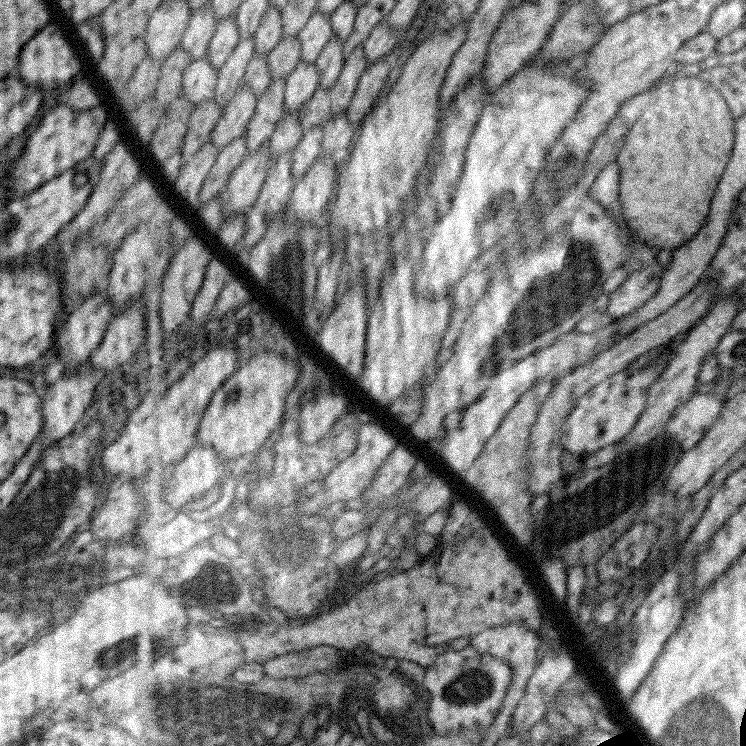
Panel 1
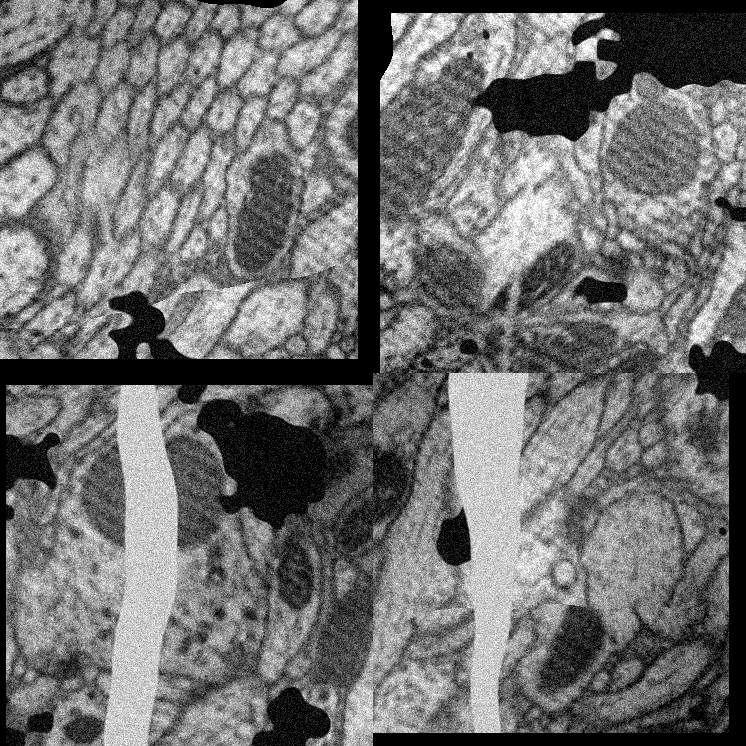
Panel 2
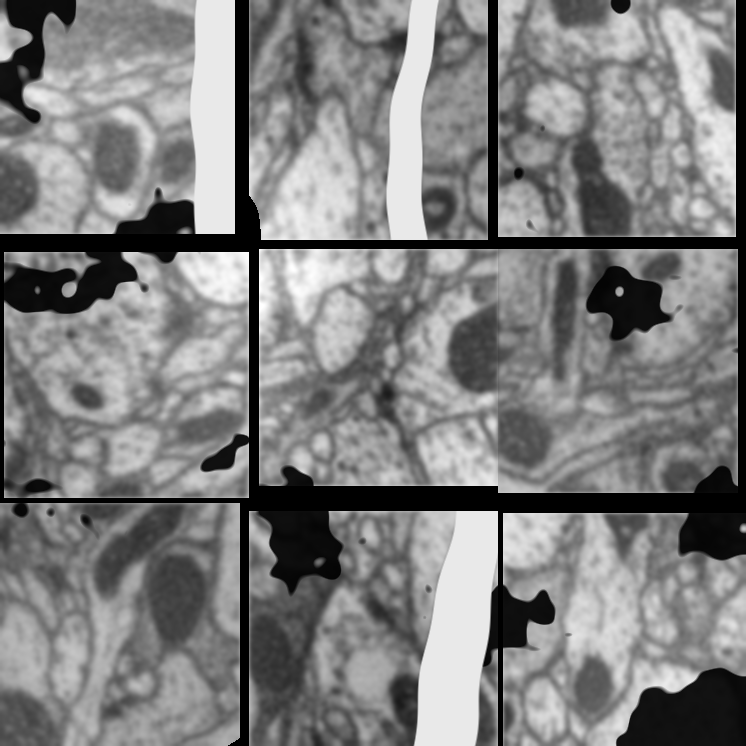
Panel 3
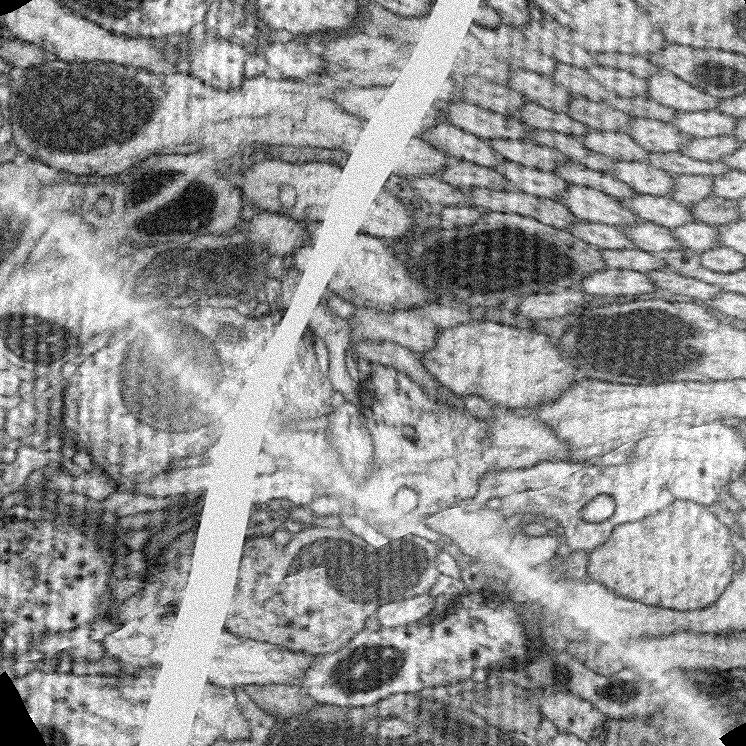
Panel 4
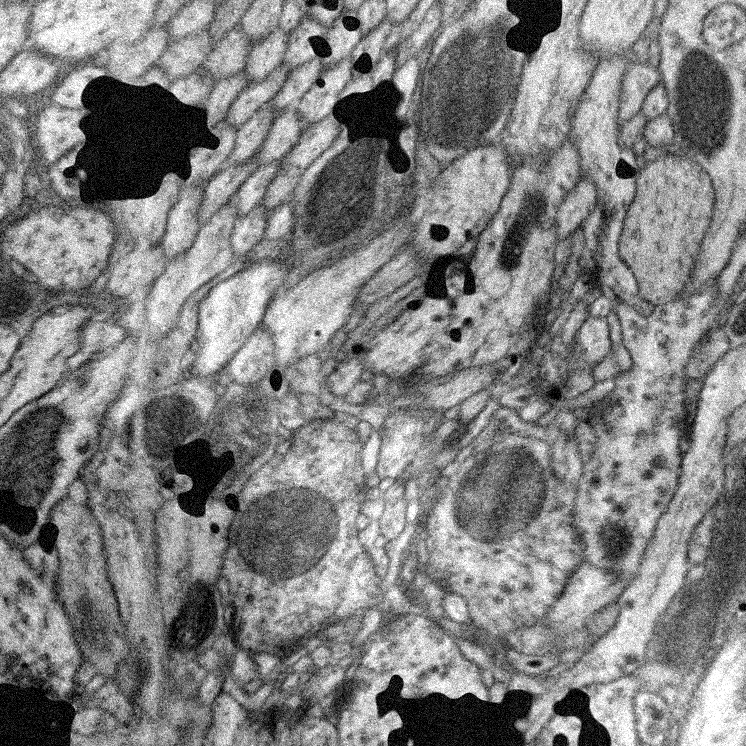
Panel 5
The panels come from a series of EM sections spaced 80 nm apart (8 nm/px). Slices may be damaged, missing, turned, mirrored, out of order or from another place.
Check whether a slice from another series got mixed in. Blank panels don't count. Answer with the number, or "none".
3

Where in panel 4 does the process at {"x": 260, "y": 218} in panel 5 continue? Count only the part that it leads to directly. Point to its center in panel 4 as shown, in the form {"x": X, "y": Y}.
{"x": 436, "y": 192}

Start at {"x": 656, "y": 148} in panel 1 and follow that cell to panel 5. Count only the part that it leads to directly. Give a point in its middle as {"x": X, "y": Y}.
{"x": 662, "y": 234}

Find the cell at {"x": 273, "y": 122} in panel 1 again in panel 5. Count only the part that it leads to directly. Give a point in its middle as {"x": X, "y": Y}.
{"x": 343, "y": 37}

